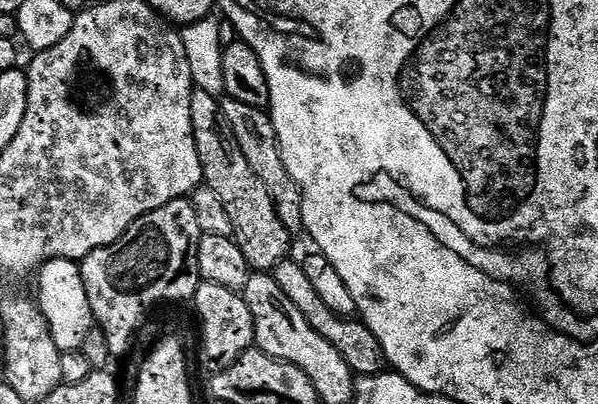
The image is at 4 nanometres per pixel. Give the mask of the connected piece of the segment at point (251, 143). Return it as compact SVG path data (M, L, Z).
M228 96L222 98L221 104L223 106L223 121L230 129L235 142L241 147L245 159L249 159L249 167L253 167L253 171L261 179L261 183L265 183L281 223L292 235L302 234L304 232L303 197L299 194L295 180L291 178L281 159L277 131L271 122L270 112L257 107L249 107L249 103L237 103L237 99Z

